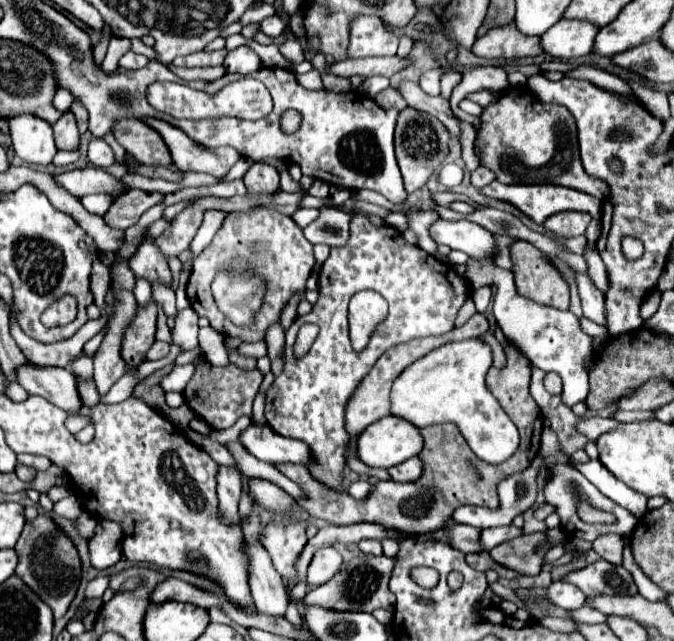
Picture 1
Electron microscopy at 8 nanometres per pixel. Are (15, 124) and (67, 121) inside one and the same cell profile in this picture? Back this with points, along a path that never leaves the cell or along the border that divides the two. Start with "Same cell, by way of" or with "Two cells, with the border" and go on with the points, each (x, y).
Two cells, with the border (52, 124), (53, 136), (55, 139), (57, 150)

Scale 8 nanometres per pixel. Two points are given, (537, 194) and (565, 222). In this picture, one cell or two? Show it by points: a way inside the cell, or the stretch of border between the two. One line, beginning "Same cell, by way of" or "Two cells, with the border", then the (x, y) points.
Two cells, with the border (543, 225), (546, 219), (549, 219), (550, 217), (556, 216), (557, 214), (563, 212), (587, 213), (587, 216), (592, 216), (593, 218)

